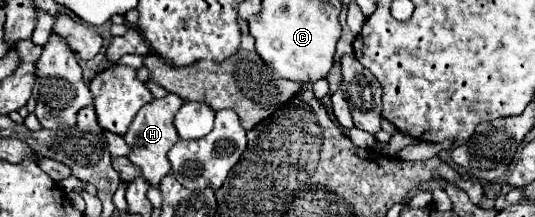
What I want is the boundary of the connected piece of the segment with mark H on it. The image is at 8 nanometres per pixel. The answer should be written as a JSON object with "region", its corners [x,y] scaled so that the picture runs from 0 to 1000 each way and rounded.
{"region":[[[314,429],[303,456],[288,456],[284,475],[269,484],[258,512],[258,530],[250,539],[239,613],[232,622],[236,659],[247,677],[247,705],[239,714],[239,733],[262,779],[262,816],[269,816],[269,834],[277,834],[280,862],[295,862],[295,843],[303,834],[303,816],[318,788],[318,751],[314,751],[310,705],[336,641],[321,558],[325,558],[325,521],[340,484],[344,484],[344,465],[336,447],[329,447],[329,429]]]}

